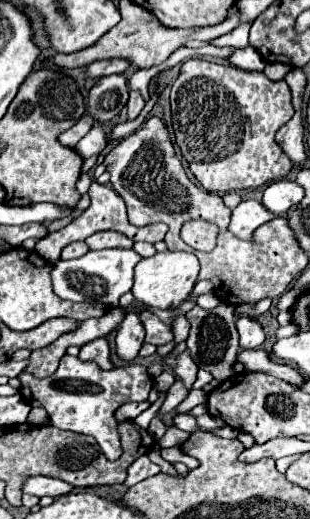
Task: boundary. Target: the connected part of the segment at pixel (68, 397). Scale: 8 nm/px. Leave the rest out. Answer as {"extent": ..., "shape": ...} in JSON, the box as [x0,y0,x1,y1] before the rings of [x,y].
{"extent":[19,355,153,461],"shape":[[[65,355],[57,371],[49,377],[35,377],[27,371],[19,375],[21,395],[33,405],[43,405],[49,413],[51,425],[59,429],[69,429],[75,433],[91,435],[101,445],[101,451],[109,461],[115,461],[121,455],[121,441],[115,419],[115,411],[129,401],[147,401],[149,391],[153,389],[153,379],[149,377],[143,365],[127,365],[121,369],[103,371],[95,363],[85,363],[79,357]]]}

